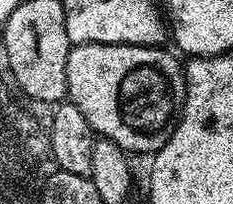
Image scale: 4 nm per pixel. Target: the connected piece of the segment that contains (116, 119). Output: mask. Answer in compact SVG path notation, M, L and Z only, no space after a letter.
M84 43L71 48L66 68L66 97L76 107L80 107L84 119L94 129L98 137L107 137L127 154L147 153L153 155L169 139L174 130L176 114L186 97L186 75L179 58L166 47L152 45L105 45L104 43Z

